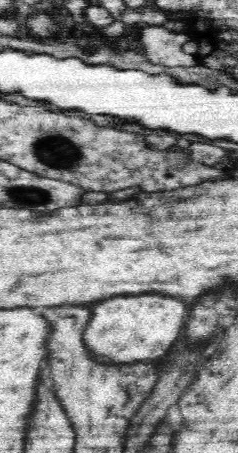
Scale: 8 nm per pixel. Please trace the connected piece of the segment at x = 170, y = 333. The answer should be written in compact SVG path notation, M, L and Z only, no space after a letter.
M154 293L101 300L96 303L96 307L91 307L92 317L83 331L85 348L91 355L97 356L98 360L119 365L170 355L184 330L182 325L188 317L186 311L190 308L186 303L191 302L180 297L172 299Z

